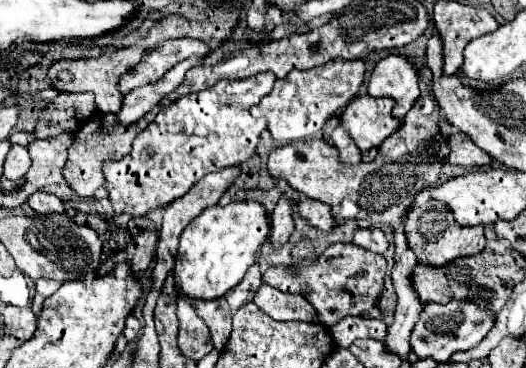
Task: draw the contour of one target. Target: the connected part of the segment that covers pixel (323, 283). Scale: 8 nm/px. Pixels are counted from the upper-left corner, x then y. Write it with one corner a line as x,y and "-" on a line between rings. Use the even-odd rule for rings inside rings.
334,243
314,263
302,263
296,267
270,267
262,275
262,281
286,293
304,293
318,311
318,319
332,327
346,315
360,315
362,311
372,309
384,289
385,275
386,259
382,255
360,249
354,243

